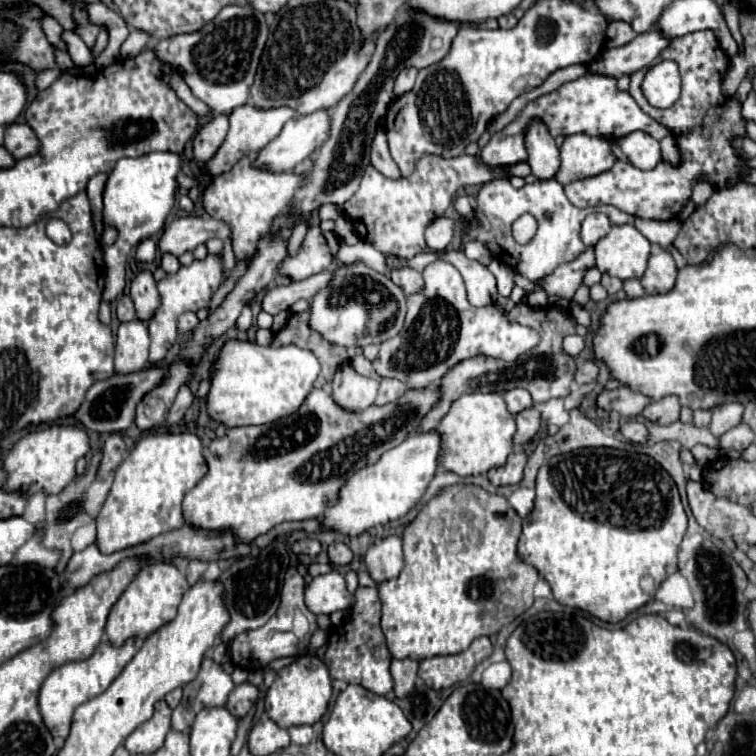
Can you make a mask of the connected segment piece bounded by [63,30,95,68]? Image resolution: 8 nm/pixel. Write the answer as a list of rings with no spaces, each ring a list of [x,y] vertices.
[[[63,32],[63,40],[67,42],[67,46],[69,46],[69,56],[71,56],[71,60],[77,64],[77,66],[81,66],[81,68],[85,68],[85,66],[89,66],[89,64],[93,64],[95,62],[95,58],[93,58],[93,52],[85,46],[85,42],[75,34],[75,32]]]

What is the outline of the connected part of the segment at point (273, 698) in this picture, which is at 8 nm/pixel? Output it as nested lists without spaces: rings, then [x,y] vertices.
[[[307,654],[277,672],[275,682],[265,694],[265,712],[277,726],[283,726],[283,728],[315,724],[327,712],[329,698],[331,698],[329,670],[315,654]]]

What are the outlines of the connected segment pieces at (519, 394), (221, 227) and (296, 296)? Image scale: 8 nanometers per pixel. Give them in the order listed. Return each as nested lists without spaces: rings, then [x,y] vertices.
[[[515,388],[515,390],[505,392],[505,404],[507,404],[507,410],[511,414],[517,414],[525,408],[531,408],[533,400],[531,400],[531,394],[525,388]]]
[[[181,216],[175,218],[169,226],[165,226],[165,232],[159,240],[159,250],[181,256],[187,250],[195,250],[199,244],[205,244],[209,238],[221,238],[224,244],[224,268],[229,272],[235,266],[229,234],[231,234],[229,226],[221,220],[201,216]]]
[[[331,270],[315,274],[315,276],[311,276],[307,280],[301,280],[301,282],[289,282],[289,284],[281,284],[281,286],[269,288],[265,292],[265,296],[263,296],[261,310],[265,310],[265,312],[275,316],[277,312],[287,310],[289,306],[293,306],[301,298],[309,300],[315,292],[325,288],[329,284],[329,280],[331,280]]]

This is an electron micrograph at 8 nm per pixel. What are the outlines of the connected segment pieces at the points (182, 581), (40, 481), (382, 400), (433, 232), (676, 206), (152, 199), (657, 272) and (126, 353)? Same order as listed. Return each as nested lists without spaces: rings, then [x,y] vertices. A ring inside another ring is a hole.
[[[155,562],[145,566],[139,576],[127,586],[127,590],[121,594],[121,598],[117,600],[117,604],[113,606],[109,618],[107,618],[107,626],[105,626],[105,634],[109,638],[109,642],[113,646],[121,646],[123,642],[127,642],[129,638],[137,638],[137,640],[145,640],[149,634],[153,634],[155,630],[159,630],[163,624],[171,622],[177,614],[177,606],[181,602],[181,598],[185,596],[185,592],[189,590],[189,582],[187,578],[177,570],[175,564],[169,562]]]
[[[49,426],[49,428],[29,432],[3,458],[3,470],[7,472],[7,480],[3,482],[1,490],[19,490],[19,486],[27,486],[27,496],[33,496],[37,492],[59,494],[69,482],[75,480],[75,462],[81,456],[85,456],[87,450],[89,450],[89,438],[85,430],[79,426]]]
[[[381,378],[379,394],[377,394],[375,404],[383,406],[387,402],[395,402],[395,398],[399,398],[399,394],[405,394],[405,390],[407,390],[407,386],[403,382],[393,380],[393,378]]]
[[[435,220],[431,226],[427,226],[425,238],[427,238],[427,246],[429,246],[431,250],[441,252],[441,250],[447,248],[447,244],[449,244],[451,238],[453,238],[453,226],[447,226],[447,228],[445,228],[443,224],[437,224],[437,220]]]
[[[713,30],[691,32],[681,38],[673,38],[667,50],[659,54],[659,60],[671,58],[679,64],[679,72],[683,76],[681,96],[675,106],[667,110],[659,110],[647,104],[641,82],[647,68],[635,72],[631,76],[629,94],[635,102],[659,124],[671,130],[677,148],[681,152],[679,166],[661,160],[655,170],[639,170],[629,162],[615,162],[615,166],[603,174],[583,178],[579,182],[571,182],[565,186],[567,198],[579,208],[595,208],[603,204],[611,204],[627,214],[647,218],[647,220],[673,220],[679,216],[683,206],[691,198],[691,190],[699,180],[707,180],[715,188],[731,188],[741,182],[743,174],[749,174],[751,168],[747,166],[745,158],[733,146],[733,140],[739,136],[747,136],[747,120],[741,116],[741,102],[723,94],[723,76],[729,70],[729,56],[721,50],[719,40]]]
[[[151,152],[139,158],[123,158],[115,164],[113,172],[109,174],[103,190],[103,224],[117,228],[119,236],[113,246],[103,250],[107,278],[103,300],[113,302],[125,288],[125,260],[127,252],[137,246],[141,240],[149,238],[157,230],[163,228],[169,210],[175,204],[175,190],[177,182],[175,176],[181,170],[181,158],[173,152]]]
[[[655,250],[641,278],[641,286],[645,288],[647,294],[669,292],[675,286],[675,276],[677,276],[677,266],[673,256],[667,250]]]
[[[143,320],[123,322],[119,326],[115,342],[115,372],[131,374],[135,370],[147,368],[147,354],[149,354],[147,322]]]

